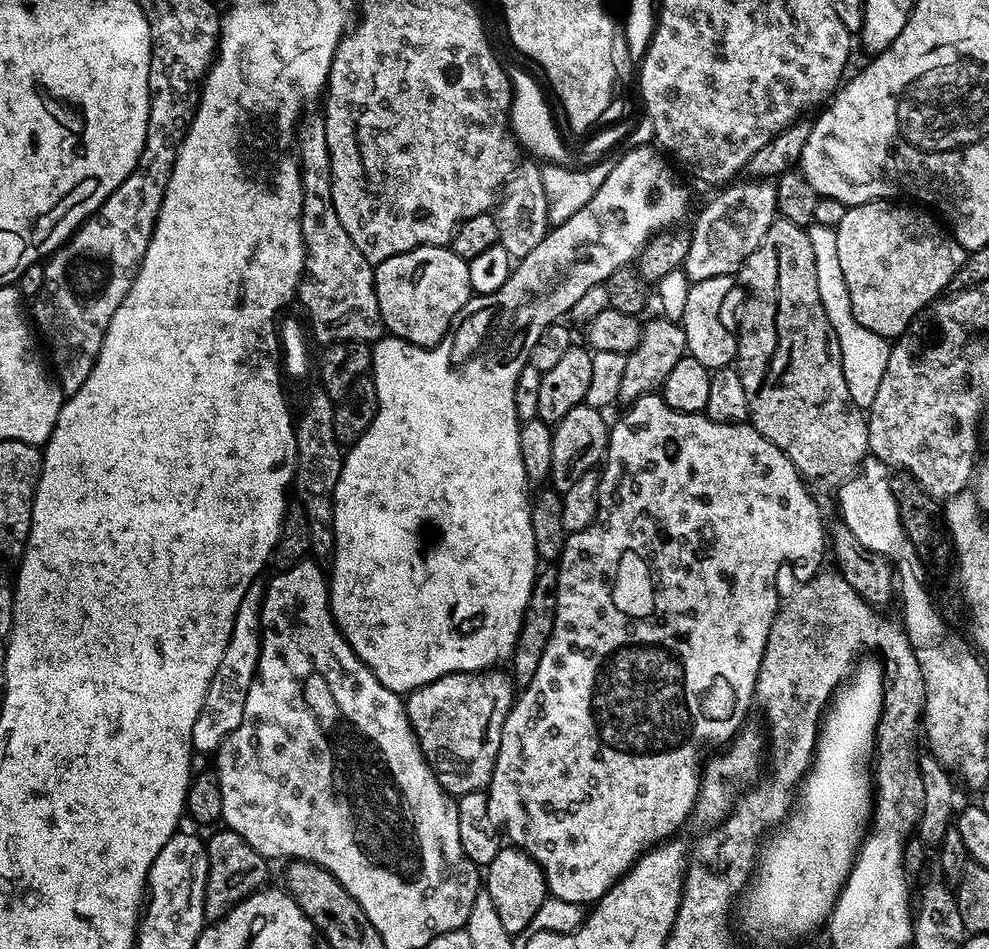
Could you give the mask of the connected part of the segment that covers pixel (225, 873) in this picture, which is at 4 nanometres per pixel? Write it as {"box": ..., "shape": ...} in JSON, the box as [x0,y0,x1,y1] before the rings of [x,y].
{"box":[204,826,269,922],"shape":[[[227,826],[221,827],[212,837],[207,837],[208,877],[206,878],[206,898],[204,899],[204,919],[208,922],[220,920],[238,901],[253,896],[269,883],[269,861],[265,860],[254,846],[250,846],[236,832]]]}

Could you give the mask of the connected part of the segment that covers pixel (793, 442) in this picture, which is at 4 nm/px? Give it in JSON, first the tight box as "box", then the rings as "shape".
{"box":[751,228,869,512],"shape":[[[807,228],[800,231],[800,236],[792,236],[792,240],[775,240],[774,254],[776,255],[776,348],[773,350],[773,358],[769,363],[769,370],[765,376],[764,385],[758,390],[756,399],[756,420],[751,425],[763,434],[800,472],[804,483],[807,484],[809,492],[815,498],[815,502],[822,512],[833,509],[834,497],[839,493],[840,487],[846,481],[857,475],[858,469],[864,462],[865,456],[869,455],[868,449],[868,421],[865,413],[857,406],[846,386],[846,380],[842,374],[842,355],[839,353],[839,342],[830,320],[826,318],[826,306],[822,306],[822,298],[818,294],[818,277],[814,266],[814,246],[810,246]]]}

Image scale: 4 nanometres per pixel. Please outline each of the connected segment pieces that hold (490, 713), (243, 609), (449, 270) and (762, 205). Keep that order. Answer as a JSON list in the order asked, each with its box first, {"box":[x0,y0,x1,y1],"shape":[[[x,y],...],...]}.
[{"box":[404,671,514,798],"shape":[[[507,671],[455,672],[432,680],[426,686],[407,693],[404,709],[416,740],[420,744],[426,762],[440,785],[453,798],[459,798],[487,789],[494,774],[494,762],[498,758],[498,746],[502,742],[502,726],[514,703],[514,681]]]},{"box":[192,582,265,753],"shape":[[[257,582],[246,590],[246,598],[238,606],[238,614],[234,618],[234,630],[230,634],[230,642],[226,642],[226,654],[222,654],[222,662],[218,662],[218,670],[210,682],[210,690],[206,694],[206,702],[198,714],[198,722],[194,722],[194,738],[192,747],[197,753],[215,753],[220,744],[242,722],[242,710],[246,710],[246,694],[250,694],[250,686],[256,677],[256,667],[260,657],[262,629],[260,626],[260,610],[264,606],[265,585]]]},{"box":[374,244,474,348],"shape":[[[424,244],[421,248],[403,252],[394,258],[386,258],[380,264],[375,265],[374,271],[376,273],[378,310],[382,314],[385,329],[408,344],[417,344],[419,348],[437,347],[441,343],[439,340],[444,335],[444,339],[449,335],[450,329],[453,327],[452,319],[463,308],[469,307],[474,296],[470,286],[468,261],[458,258],[458,254],[454,254],[451,247],[448,246]]]},{"box":[682,178,777,283],"shape":[[[744,178],[742,182],[732,182],[723,187],[698,214],[694,228],[690,230],[686,258],[682,265],[689,283],[706,281],[707,278],[737,275],[746,258],[758,248],[768,228],[777,217],[776,185],[764,178]]]}]

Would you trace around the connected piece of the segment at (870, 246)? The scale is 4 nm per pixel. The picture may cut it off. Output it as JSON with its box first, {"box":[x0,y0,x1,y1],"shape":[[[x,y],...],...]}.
{"box":[835,200,966,338],"shape":[[[871,200],[848,206],[842,220],[835,226],[838,262],[842,266],[842,278],[846,278],[846,290],[850,290],[854,318],[866,329],[885,338],[897,338],[912,328],[912,319],[920,311],[924,312],[951,285],[966,255],[964,247],[956,241],[951,231],[936,225],[935,215],[919,210],[924,211],[904,202]]]}

